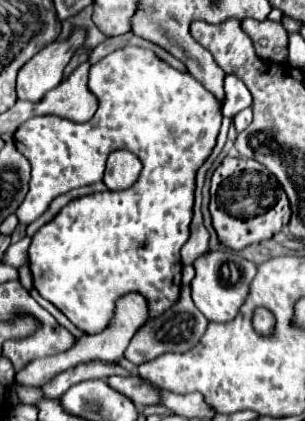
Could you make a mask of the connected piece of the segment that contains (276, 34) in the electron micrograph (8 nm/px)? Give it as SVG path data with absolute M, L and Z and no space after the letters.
M245 19L241 29L251 37L257 55L269 63L287 63L287 31L275 21Z

